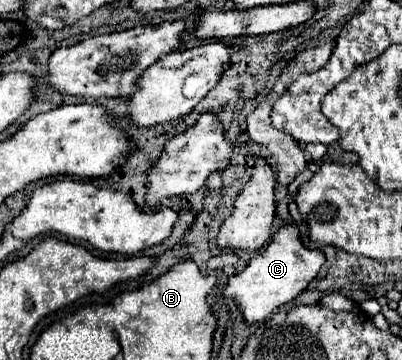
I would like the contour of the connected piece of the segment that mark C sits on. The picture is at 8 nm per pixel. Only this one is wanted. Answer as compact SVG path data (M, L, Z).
M294 225L282 227L270 241L270 245L254 257L244 271L232 275L228 279L228 285L224 287L222 295L238 307L238 311L244 317L246 325L264 321L272 311L276 311L280 305L292 301L298 297L300 291L306 289L306 285L316 277L320 267L324 265L324 253L316 249L308 249L300 241L300 231Z

